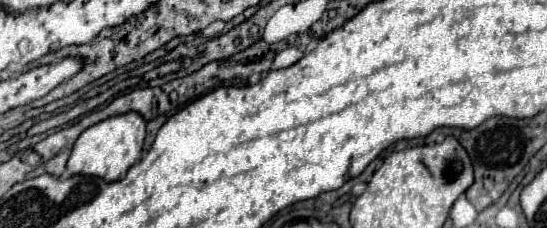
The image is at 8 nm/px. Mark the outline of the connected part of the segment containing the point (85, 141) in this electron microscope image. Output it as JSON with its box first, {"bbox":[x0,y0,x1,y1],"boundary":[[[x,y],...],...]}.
{"bbox":[67,113,145,181],"boundary":[[[121,113],[119,117],[109,117],[99,125],[91,125],[85,129],[71,149],[71,157],[67,161],[67,171],[73,175],[95,175],[105,181],[121,179],[131,165],[135,165],[141,157],[145,141],[145,121],[139,113]]]}

